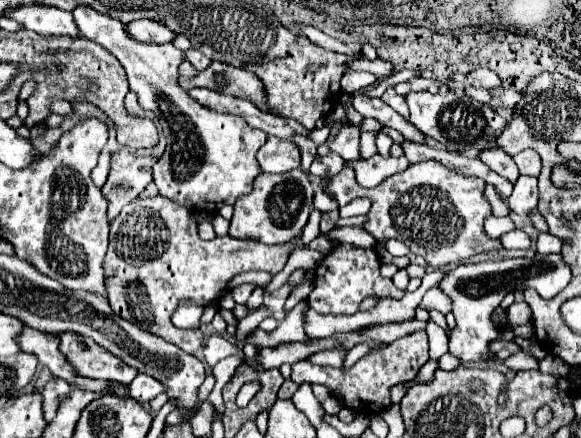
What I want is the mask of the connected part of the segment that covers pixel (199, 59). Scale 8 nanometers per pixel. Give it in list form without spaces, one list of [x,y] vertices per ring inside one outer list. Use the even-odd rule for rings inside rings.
[[[189,48],[185,54],[187,54],[187,60],[195,66],[195,70],[205,70],[211,64],[211,60],[205,54],[201,54],[199,50],[195,50],[195,48]]]

